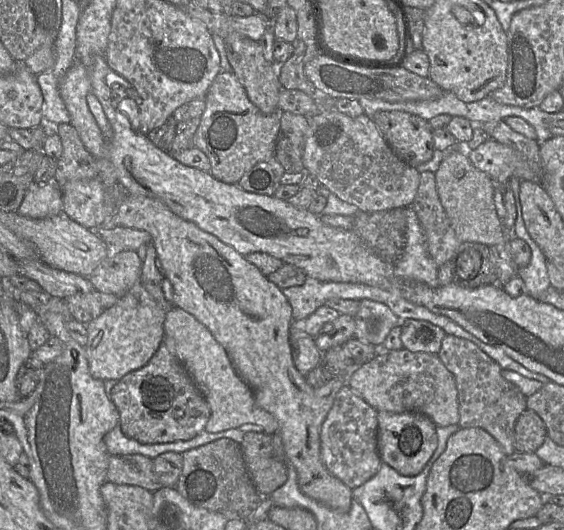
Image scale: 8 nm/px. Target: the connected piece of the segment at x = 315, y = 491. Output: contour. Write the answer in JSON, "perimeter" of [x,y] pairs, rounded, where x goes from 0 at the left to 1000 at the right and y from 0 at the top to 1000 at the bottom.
{"perimeter":[[[222,364],[204,402],[186,423],[257,434],[270,445],[270,460],[289,517],[307,542],[305,575],[337,591],[369,619],[402,664],[418,704],[447,736],[454,762],[491,791],[505,858],[525,887],[534,928],[599,966],[617,966],[626,928],[587,896],[573,875],[567,857],[567,809],[598,742],[617,726],[619,706],[578,719],[566,732],[555,732],[544,723],[543,709],[532,706],[520,683],[512,640],[518,581],[500,547],[411,464],[395,458],[348,423],[319,411],[280,375]]]}

